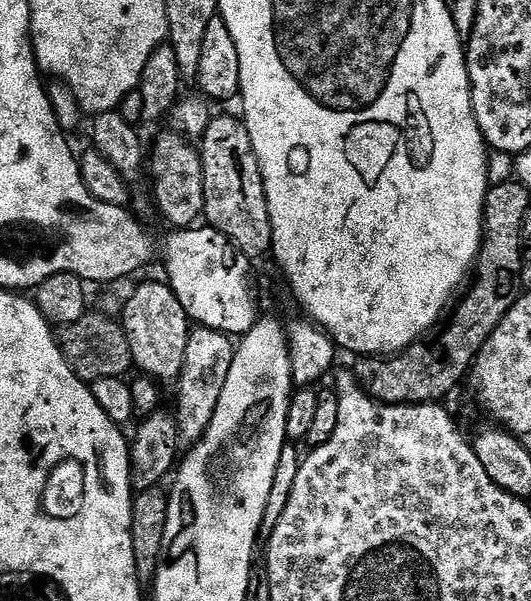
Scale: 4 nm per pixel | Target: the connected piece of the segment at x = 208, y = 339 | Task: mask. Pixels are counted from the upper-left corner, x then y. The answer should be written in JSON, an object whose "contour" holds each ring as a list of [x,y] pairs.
{"contour":[[[195,327],[189,331],[182,359],[182,368],[176,382],[178,386],[178,410],[174,413],[179,441],[186,446],[194,445],[202,438],[211,422],[212,412],[227,379],[228,368],[234,359],[236,346],[233,339],[212,329]]]}

